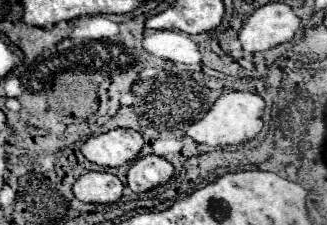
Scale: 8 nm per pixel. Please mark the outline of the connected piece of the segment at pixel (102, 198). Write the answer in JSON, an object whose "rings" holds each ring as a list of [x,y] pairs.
{"rings":[[[88,171],[72,187],[80,201],[88,203],[116,203],[122,197],[122,181],[106,171]]]}

